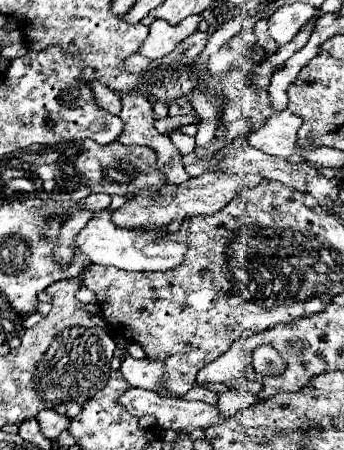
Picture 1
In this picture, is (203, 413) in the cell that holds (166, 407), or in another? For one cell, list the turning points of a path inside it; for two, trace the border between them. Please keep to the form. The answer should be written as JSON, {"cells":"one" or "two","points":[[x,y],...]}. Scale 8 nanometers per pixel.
{"cells":"one","points":[[184,416]]}

